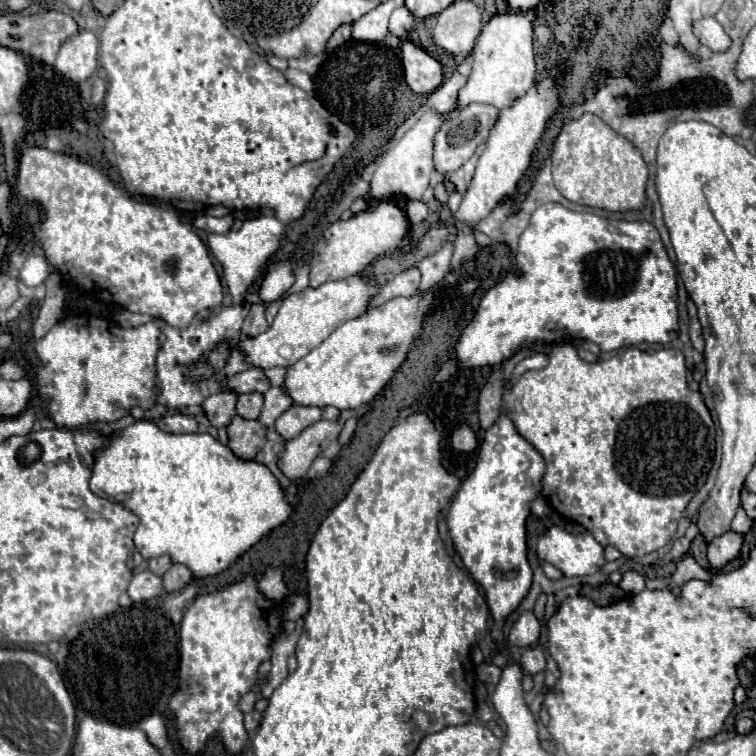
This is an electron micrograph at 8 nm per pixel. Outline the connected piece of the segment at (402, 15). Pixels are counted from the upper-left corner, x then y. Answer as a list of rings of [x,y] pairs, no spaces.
[[[402,5],[398,9],[394,9],[392,17],[390,17],[390,31],[394,35],[398,35],[400,39],[404,39],[408,35],[408,31],[412,31],[416,25],[416,17],[412,17],[412,13]]]

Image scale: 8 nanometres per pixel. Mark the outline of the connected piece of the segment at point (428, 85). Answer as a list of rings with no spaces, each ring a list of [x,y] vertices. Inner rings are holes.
[[[402,41],[402,61],[406,81],[412,91],[430,93],[442,83],[440,63],[410,41]]]

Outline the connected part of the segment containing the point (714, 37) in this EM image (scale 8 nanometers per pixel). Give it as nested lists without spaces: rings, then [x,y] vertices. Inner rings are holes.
[[[704,17],[692,25],[698,41],[712,51],[726,51],[730,47],[730,37],[724,33],[720,23],[714,17]]]

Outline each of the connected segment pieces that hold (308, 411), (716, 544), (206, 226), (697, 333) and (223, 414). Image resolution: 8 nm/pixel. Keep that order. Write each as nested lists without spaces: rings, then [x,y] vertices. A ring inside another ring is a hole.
[[[292,405],[286,409],[274,423],[274,429],[284,437],[284,439],[294,439],[298,437],[308,425],[320,421],[322,409],[320,407],[304,407],[304,405]]]
[[[728,531],[708,543],[708,567],[710,567],[708,575],[712,575],[712,571],[714,573],[720,571],[728,561],[732,561],[738,555],[742,539],[744,539],[742,535]]]
[[[200,215],[194,219],[194,227],[210,231],[210,233],[226,233],[232,227],[232,215],[226,217],[212,217],[212,215]]]
[[[690,301],[688,303],[688,313],[690,313],[690,341],[692,341],[692,347],[700,353],[704,353],[704,335],[702,335],[702,325],[696,317],[696,307],[694,303]]]
[[[226,389],[216,395],[210,395],[202,403],[206,417],[214,427],[224,427],[230,423],[230,419],[236,415],[236,399],[238,399],[238,393],[232,389]]]

